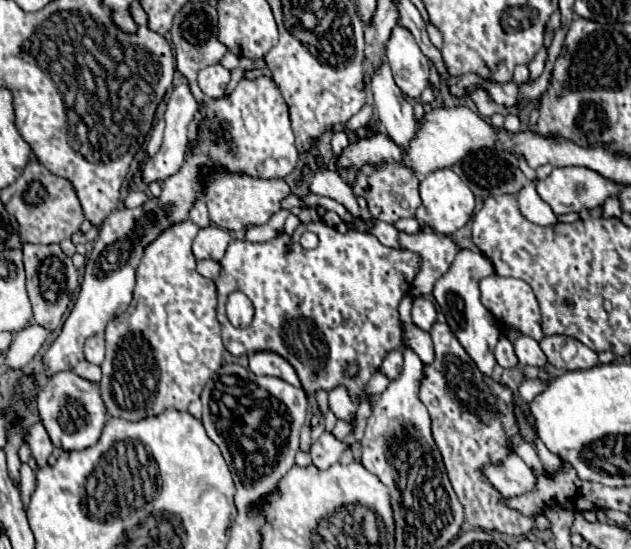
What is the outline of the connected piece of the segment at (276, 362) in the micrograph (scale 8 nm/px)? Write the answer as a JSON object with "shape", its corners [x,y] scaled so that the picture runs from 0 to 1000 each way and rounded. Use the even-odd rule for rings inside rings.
{"shape":[[[433,639],[395,643],[395,672],[404,683],[436,683],[442,690],[455,690],[455,698],[464,705],[477,705],[477,694],[461,661]]]}

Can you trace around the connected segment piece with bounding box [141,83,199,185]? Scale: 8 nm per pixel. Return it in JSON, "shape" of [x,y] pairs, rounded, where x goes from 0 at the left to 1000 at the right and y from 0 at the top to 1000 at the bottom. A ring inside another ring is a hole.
{"shape":[[[296,151],[274,158],[268,188],[265,188],[265,202],[261,202],[261,224],[265,228],[261,228],[258,264],[255,264],[255,271],[242,286],[233,290],[233,297],[227,304],[227,319],[223,319],[227,333],[236,337],[242,330],[258,330],[258,326],[265,326],[265,322],[271,322],[274,315],[284,311],[284,304],[293,293],[293,271],[296,271],[296,253],[300,253],[300,246],[296,246],[296,224],[309,213],[312,199],[315,199],[315,191],[309,188],[309,177],[303,173]]]}

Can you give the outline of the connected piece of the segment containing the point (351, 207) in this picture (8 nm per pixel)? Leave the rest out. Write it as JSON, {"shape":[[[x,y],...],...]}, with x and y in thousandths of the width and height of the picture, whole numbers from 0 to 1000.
{"shape":[[[499,282],[499,297],[502,297],[502,311],[499,311],[496,330],[493,330],[493,337],[490,337],[490,348],[537,366],[540,373],[547,373],[547,381],[550,381],[553,388],[569,392],[572,399],[588,399],[588,388],[585,388],[582,381],[572,381],[572,377],[566,373],[563,355],[559,355],[559,348],[550,341],[550,333],[544,333],[531,311],[521,311],[521,308],[512,301],[512,286],[509,286],[509,282]]]}

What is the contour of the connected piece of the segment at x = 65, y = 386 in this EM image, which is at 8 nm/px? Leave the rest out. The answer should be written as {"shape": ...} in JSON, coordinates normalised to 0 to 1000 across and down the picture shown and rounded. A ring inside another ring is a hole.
{"shape":[[[97,676],[94,683],[74,690],[68,709],[62,712],[59,738],[65,767],[74,778],[84,811],[103,821],[128,821],[151,811],[157,803],[163,774],[170,770],[170,745],[163,741],[157,705],[128,690],[116,676]]]}

